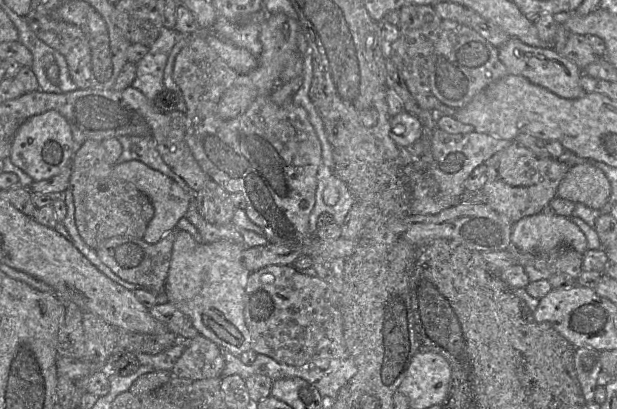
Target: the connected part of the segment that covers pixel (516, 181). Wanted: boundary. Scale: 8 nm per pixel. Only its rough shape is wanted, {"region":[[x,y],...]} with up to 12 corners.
{"region":[[513,143],[490,157],[486,203],[511,224],[556,197],[569,166]]}

